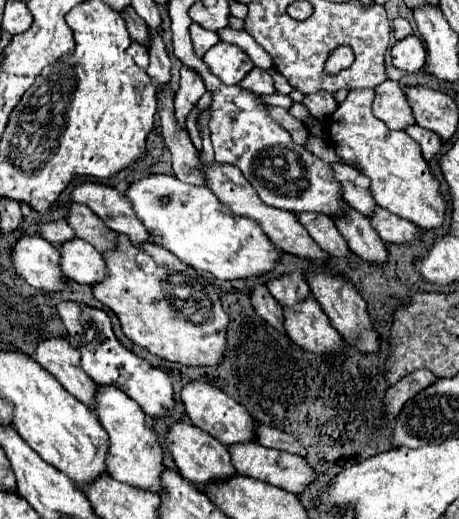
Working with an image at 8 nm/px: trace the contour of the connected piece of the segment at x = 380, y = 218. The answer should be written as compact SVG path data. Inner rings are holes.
M381 207L375 209L375 215L371 217L371 221L385 243L411 245L411 243L419 241L419 237L421 237L421 229L417 225L413 225L411 221L401 219Z

